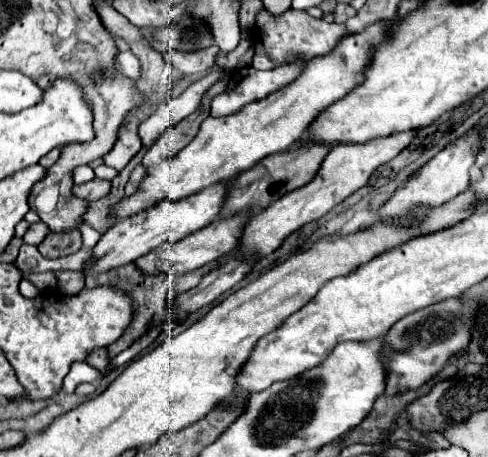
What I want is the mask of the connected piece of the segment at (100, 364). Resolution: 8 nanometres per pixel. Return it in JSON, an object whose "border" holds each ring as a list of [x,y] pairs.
{"border":[[[96,349],[96,351],[92,351],[92,355],[88,357],[86,363],[88,363],[90,367],[98,369],[100,373],[104,373],[106,367],[108,367],[108,353],[106,353],[106,349]]]}

